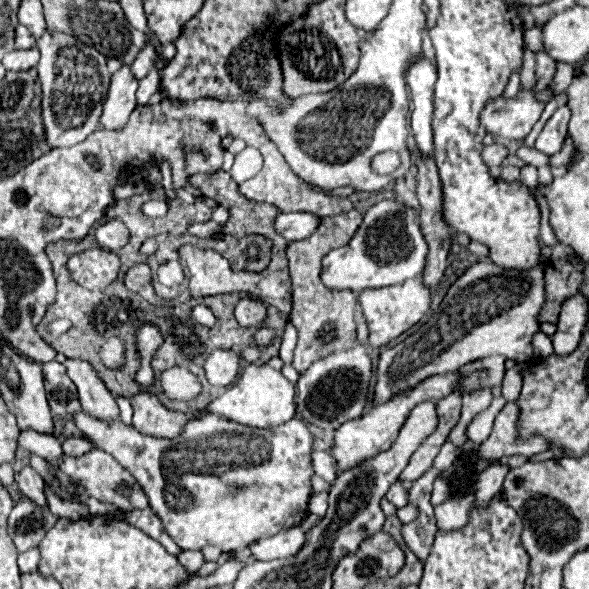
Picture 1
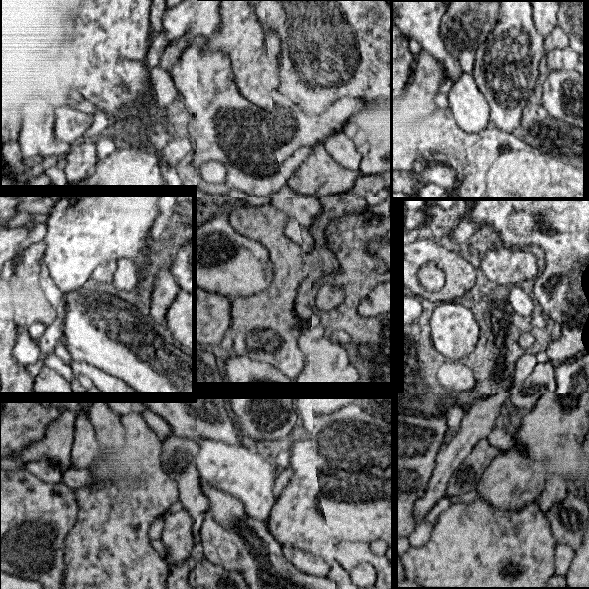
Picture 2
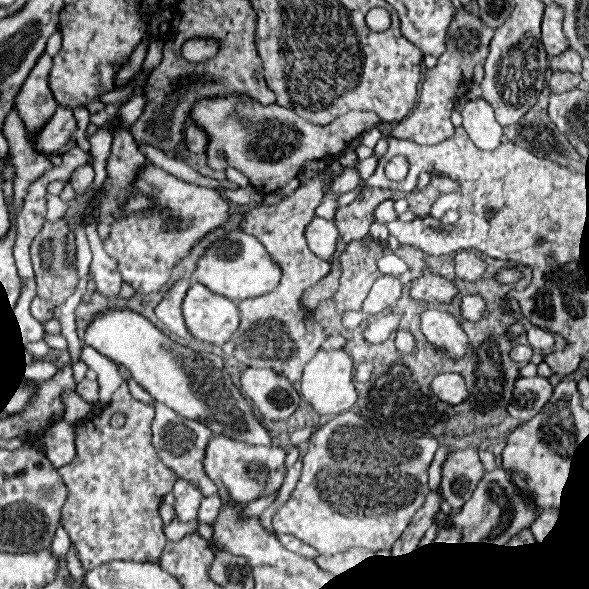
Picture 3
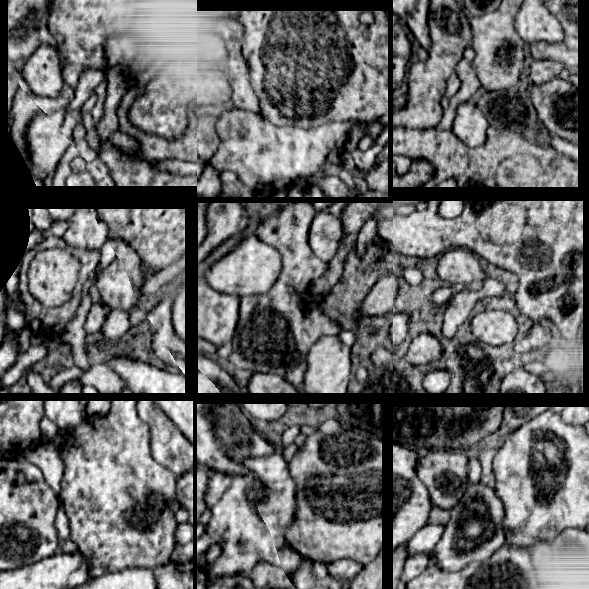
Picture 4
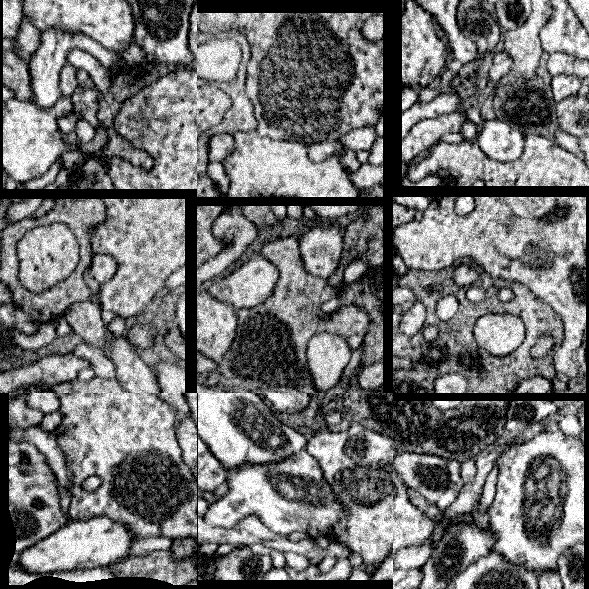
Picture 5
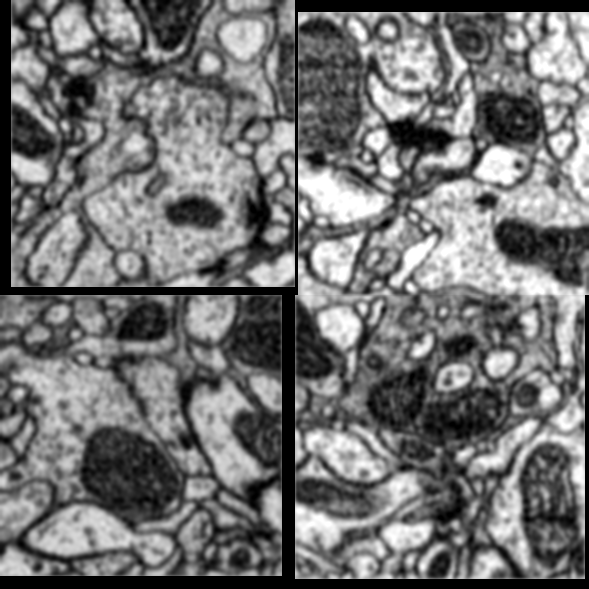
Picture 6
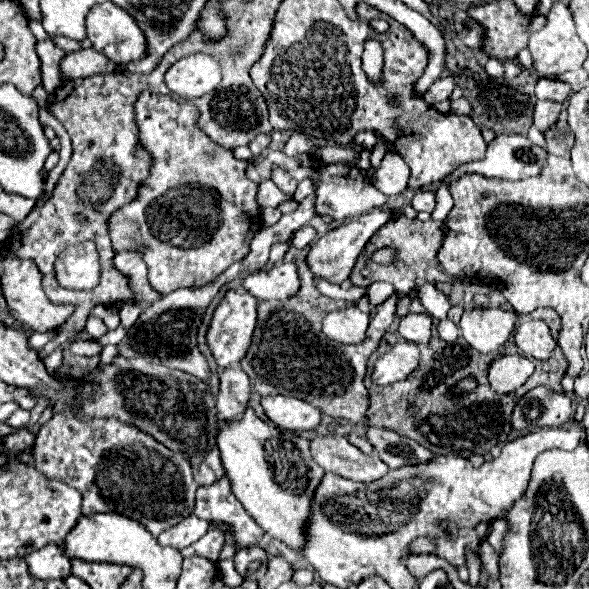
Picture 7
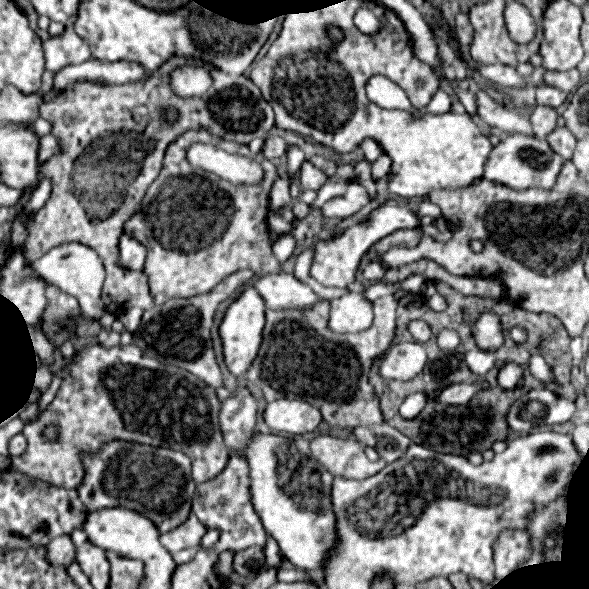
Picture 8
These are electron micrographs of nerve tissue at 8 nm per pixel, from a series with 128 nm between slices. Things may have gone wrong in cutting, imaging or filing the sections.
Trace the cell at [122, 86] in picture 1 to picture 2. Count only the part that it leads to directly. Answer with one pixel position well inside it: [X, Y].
[471, 111]

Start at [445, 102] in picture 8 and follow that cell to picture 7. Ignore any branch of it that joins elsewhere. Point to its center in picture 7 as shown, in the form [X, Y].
[443, 89]

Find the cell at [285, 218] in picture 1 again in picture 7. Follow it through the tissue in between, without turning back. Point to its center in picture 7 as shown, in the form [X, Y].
[332, 259]

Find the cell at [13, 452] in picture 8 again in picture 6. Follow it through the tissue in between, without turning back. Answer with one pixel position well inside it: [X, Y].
[7, 427]

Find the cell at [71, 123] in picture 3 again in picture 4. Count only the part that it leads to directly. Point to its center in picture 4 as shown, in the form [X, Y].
[49, 136]

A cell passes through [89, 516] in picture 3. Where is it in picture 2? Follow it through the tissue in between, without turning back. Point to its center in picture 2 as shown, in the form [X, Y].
[109, 556]

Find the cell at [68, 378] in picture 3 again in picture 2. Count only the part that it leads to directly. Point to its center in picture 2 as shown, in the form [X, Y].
[56, 446]

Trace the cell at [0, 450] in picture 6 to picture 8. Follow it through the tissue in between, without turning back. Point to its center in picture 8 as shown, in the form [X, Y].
[20, 513]

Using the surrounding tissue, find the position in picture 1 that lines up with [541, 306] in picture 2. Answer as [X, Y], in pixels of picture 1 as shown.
[56, 313]

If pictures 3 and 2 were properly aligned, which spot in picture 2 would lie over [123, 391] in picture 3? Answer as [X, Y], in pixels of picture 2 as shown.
[125, 412]

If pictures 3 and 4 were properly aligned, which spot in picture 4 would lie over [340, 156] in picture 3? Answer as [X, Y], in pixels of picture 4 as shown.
[330, 157]

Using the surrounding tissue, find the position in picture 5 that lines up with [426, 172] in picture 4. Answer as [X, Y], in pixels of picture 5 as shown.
[452, 180]

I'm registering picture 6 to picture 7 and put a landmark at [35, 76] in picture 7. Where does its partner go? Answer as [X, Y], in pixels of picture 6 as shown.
[46, 68]

